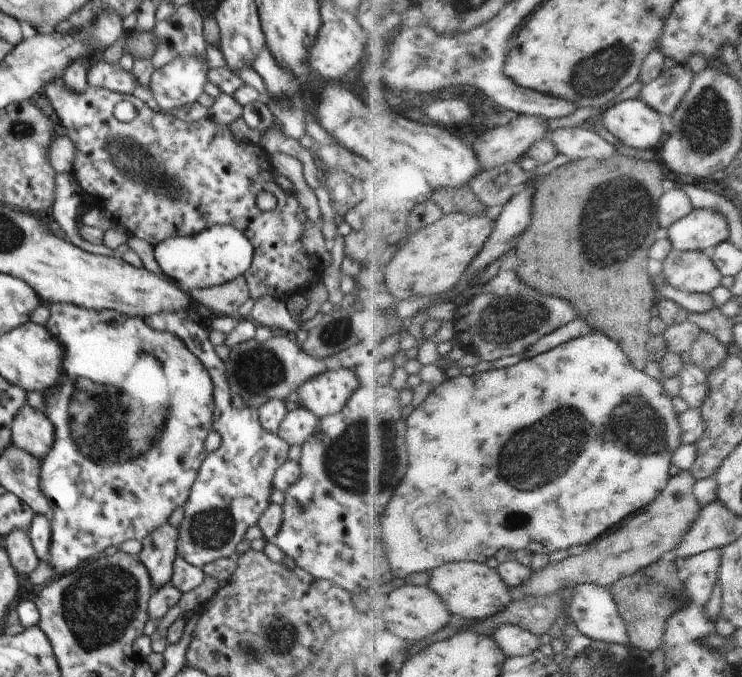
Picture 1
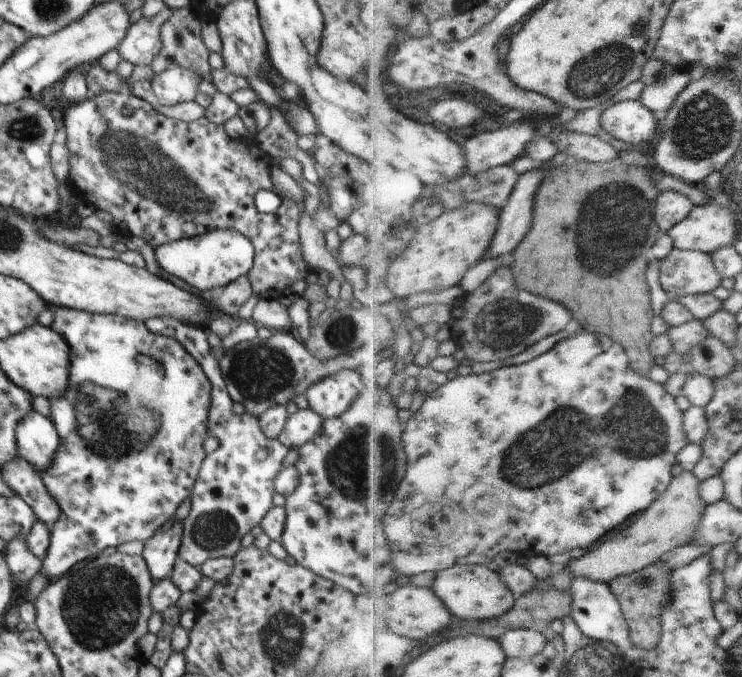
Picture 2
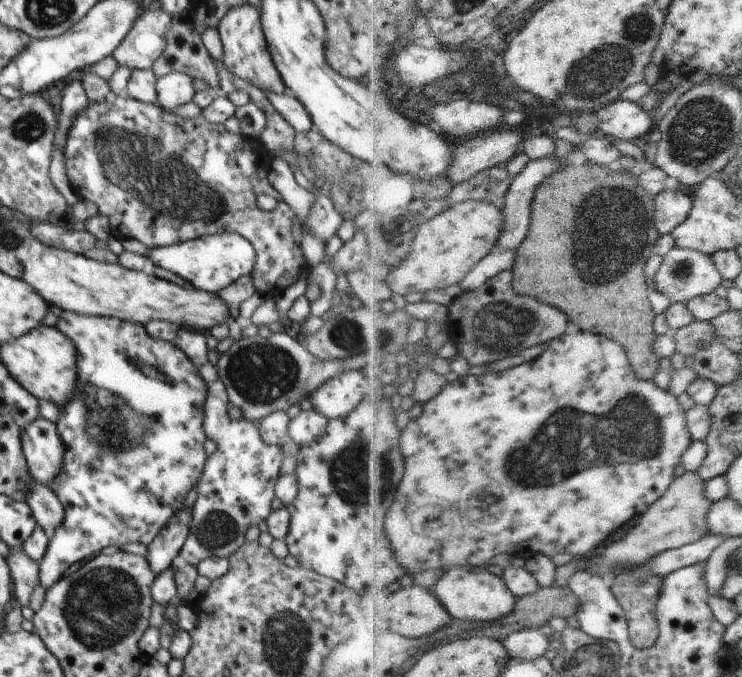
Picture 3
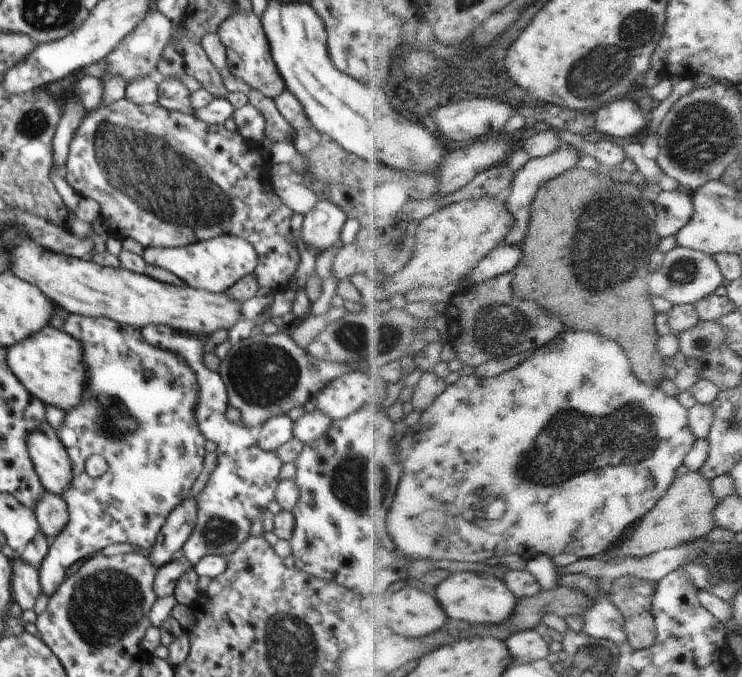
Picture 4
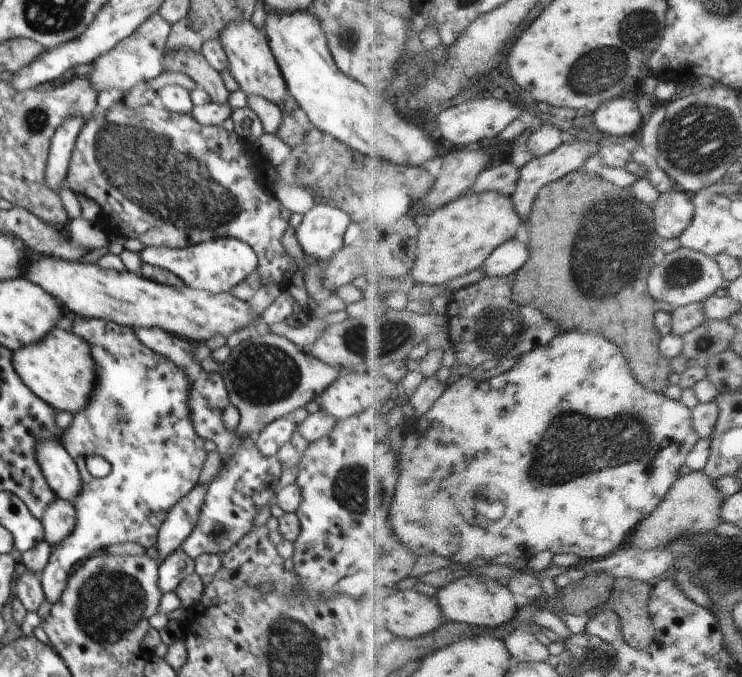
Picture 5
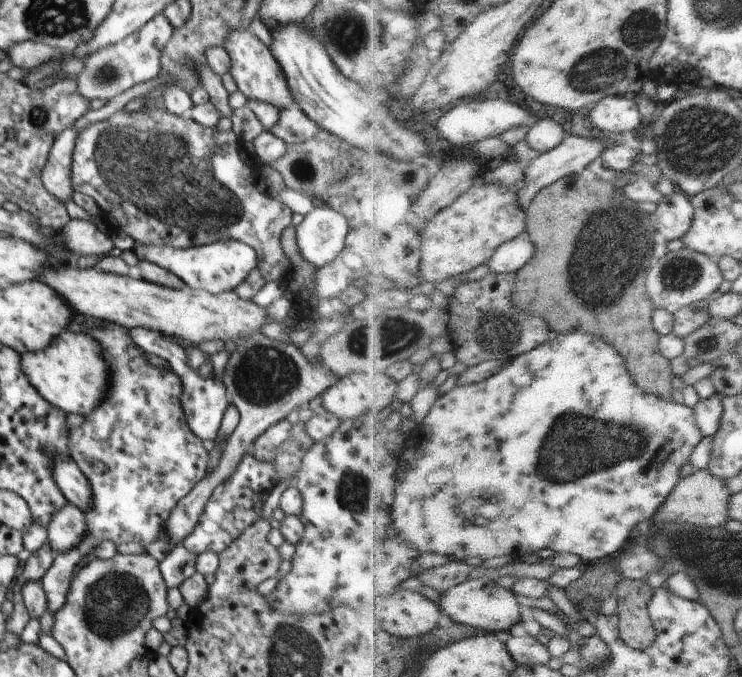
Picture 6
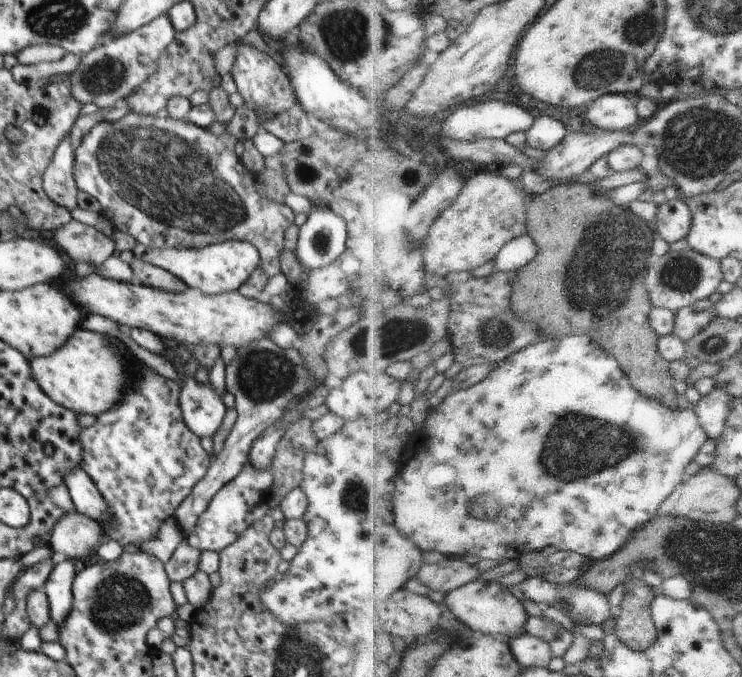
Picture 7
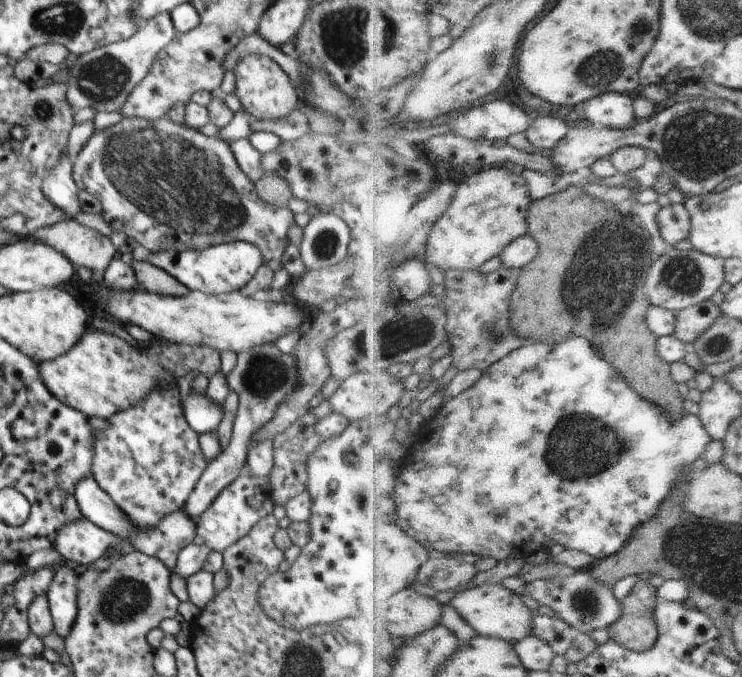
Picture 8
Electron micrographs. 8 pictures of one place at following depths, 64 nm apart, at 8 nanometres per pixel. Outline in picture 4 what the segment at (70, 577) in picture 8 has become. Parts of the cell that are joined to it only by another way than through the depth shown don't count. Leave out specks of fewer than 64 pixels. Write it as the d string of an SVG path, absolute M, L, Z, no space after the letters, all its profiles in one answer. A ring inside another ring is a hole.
M74 313L63 315L65 322L61 329L82 344L88 384L84 386L85 394L80 406L67 410L64 422L57 428L58 438L68 452L72 482L62 494L68 504L68 524L50 541L48 554L39 568L41 590L48 597L66 580L66 570L72 564L93 557L110 544L152 548L168 514L190 495L207 453L204 450L206 439L198 430L194 414L199 394L198 380L182 356L150 346L142 338L140 329L132 325L118 324L106 317L85 317ZM130 424L135 429L130 431ZM92 454L102 454L108 462L108 470L100 478L92 478L84 470L84 462Z

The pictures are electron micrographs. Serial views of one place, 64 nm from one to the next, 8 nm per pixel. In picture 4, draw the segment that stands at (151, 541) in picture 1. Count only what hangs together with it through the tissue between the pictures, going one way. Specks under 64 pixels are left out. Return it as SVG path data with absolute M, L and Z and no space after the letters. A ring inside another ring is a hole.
M189 495L182 504L178 504L162 525L156 542L151 548L149 559L158 569L168 564L174 552L183 548L192 530L194 530L198 512L198 498Z

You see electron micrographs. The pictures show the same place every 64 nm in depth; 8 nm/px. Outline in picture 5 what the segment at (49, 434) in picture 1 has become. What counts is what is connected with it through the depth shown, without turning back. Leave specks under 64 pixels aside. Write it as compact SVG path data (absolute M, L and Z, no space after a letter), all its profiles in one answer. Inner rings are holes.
M38 440L34 454L54 494L58 499L74 504L74 498L82 488L82 478L76 462L69 456L68 451L56 440Z

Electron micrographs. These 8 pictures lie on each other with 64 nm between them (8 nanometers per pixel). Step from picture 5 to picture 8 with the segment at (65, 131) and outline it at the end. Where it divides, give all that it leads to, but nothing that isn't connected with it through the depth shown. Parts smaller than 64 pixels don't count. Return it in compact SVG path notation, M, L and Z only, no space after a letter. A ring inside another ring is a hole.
M67 146L61 159L43 179L41 192L53 206L60 208L68 217L82 212L79 204L79 189L73 178L73 162L68 158Z

